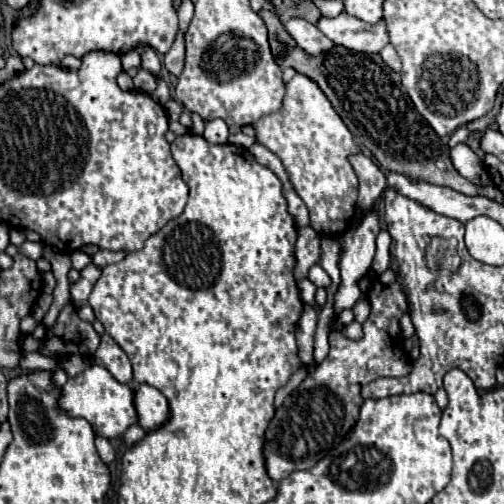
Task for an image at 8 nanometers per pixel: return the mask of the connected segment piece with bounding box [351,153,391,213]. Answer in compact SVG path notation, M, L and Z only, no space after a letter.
M363 153L359 155L351 155L351 165L355 167L355 173L359 177L359 201L357 201L357 209L361 213L369 211L373 207L373 203L379 199L379 195L391 187L389 177L385 177L377 165L365 157Z

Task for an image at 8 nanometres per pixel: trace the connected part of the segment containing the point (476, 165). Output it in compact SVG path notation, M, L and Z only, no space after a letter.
M459 143L451 149L451 161L455 165L455 169L465 177L469 179L471 183L475 185L481 185L481 171L485 169L483 163L479 161L479 157L465 145L465 143Z

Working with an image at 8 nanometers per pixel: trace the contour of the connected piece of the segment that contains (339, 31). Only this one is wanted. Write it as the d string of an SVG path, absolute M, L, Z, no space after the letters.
M345 11L333 19L321 17L317 27L335 45L343 45L343 47L347 47L351 51L359 51L359 53L379 53L389 43L385 21L371 25Z

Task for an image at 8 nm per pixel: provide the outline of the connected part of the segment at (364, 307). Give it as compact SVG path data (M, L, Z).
M361 297L361 299L355 303L353 315L355 315L355 321L357 321L357 323L363 323L363 321L369 317L369 301L367 301L367 297Z

